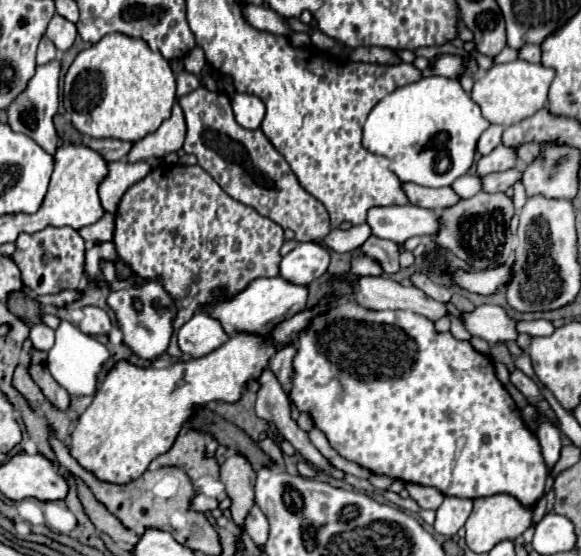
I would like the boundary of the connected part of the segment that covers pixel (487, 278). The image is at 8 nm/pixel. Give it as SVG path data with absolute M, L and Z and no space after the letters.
M500 264L486 270L454 270L450 274L450 280L462 290L490 296L490 294L496 294L502 286L510 284L512 276L514 276L512 264Z

